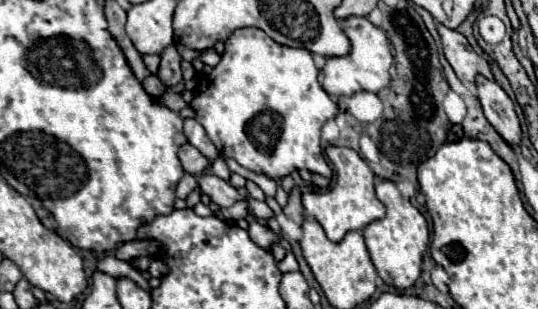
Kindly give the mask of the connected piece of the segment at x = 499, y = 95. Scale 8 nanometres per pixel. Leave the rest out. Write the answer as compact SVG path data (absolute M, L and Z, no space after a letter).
M477 77L475 93L481 101L487 121L495 127L495 131L507 143L519 143L521 127L519 127L519 119L515 113L515 105L509 99L509 95L495 81L491 81L487 77Z

